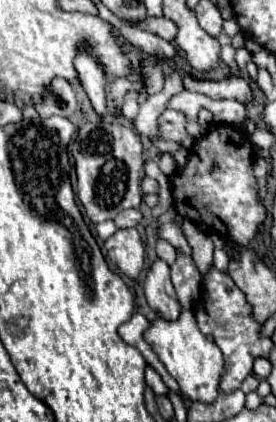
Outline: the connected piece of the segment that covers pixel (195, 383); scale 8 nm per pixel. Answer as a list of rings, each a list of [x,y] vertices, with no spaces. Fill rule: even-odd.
[[[182,310],[176,322],[156,318],[146,330],[144,338],[158,354],[168,374],[178,382],[182,398],[188,398],[192,402],[204,402],[204,404],[212,404],[216,400],[220,390],[220,380],[224,376],[224,358],[220,354],[220,348],[198,330],[196,318],[190,310]]]

